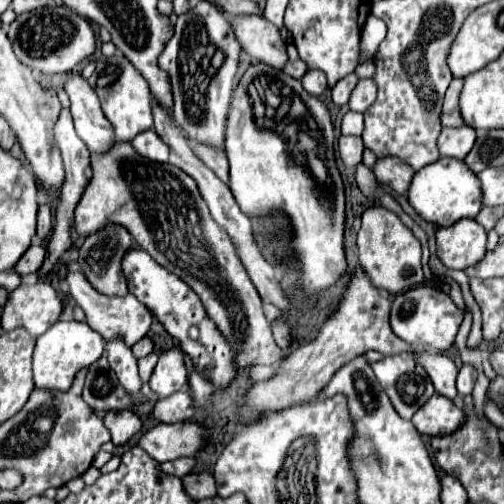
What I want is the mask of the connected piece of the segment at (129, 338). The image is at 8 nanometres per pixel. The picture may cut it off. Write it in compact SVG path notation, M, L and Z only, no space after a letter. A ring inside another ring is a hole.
M67 271L67 283L69 283L69 293L71 297L77 301L77 305L85 311L87 317L87 325L97 331L105 341L113 341L113 339L123 339L125 345L135 345L139 339L143 339L153 323L151 311L139 303L135 299L135 295L127 295L127 297L107 297L97 293L95 289L91 289L89 281L85 281L85 275L81 271Z

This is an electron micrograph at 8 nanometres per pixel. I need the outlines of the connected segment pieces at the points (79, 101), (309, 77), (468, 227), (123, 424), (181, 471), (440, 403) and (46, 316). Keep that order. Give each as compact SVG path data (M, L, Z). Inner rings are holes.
M73 75L65 83L71 99L71 115L77 135L85 141L91 153L107 153L115 143L113 125L105 119L99 99L81 75Z
M307 71L301 83L303 83L303 89L313 97L321 97L329 89L327 77L321 71Z
M459 219L453 227L437 229L437 257L447 269L467 269L483 259L487 233L475 219Z
M127 409L107 411L103 421L105 421L105 427L111 431L115 445L123 445L129 439L133 439L133 435L139 433L141 425L143 425L141 417L137 417L135 413L127 411Z
M181 457L181 459L175 459L175 461L169 461L169 463L161 463L161 473L169 473L169 475L177 475L177 477L183 477L185 473L191 471L191 467L195 465L195 461L191 457Z
M433 395L411 419L415 429L429 437L447 437L463 427L467 415L451 399Z
M47 281L21 283L11 291L1 315L1 329L27 329L31 339L43 335L61 315L61 299Z

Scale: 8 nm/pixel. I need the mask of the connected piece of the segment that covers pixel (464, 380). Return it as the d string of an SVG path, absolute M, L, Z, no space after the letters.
M463 365L457 375L457 391L461 397L465 397L473 391L475 379L477 379L477 369L473 365Z

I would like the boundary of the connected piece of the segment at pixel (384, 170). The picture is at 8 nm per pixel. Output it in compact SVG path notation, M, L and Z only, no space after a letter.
M379 159L373 167L373 173L381 185L391 187L397 195L407 195L411 181L415 177L413 167L397 159Z

